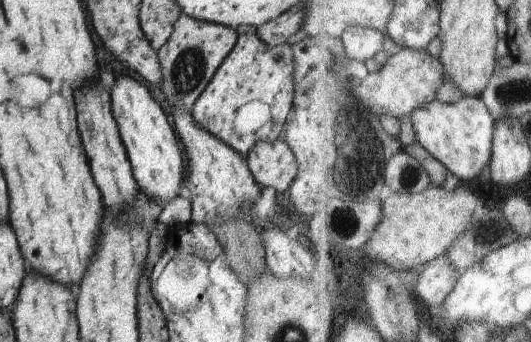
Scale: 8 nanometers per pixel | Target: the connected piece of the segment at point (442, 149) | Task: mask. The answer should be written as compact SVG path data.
M468 96L458 103L449 104L443 99L435 99L431 104L421 105L413 111L411 115L416 139L422 142L436 157L439 157L456 173L458 177L470 183L476 175L489 174L491 161L493 160L495 146L495 131L498 117L487 104L484 96Z

